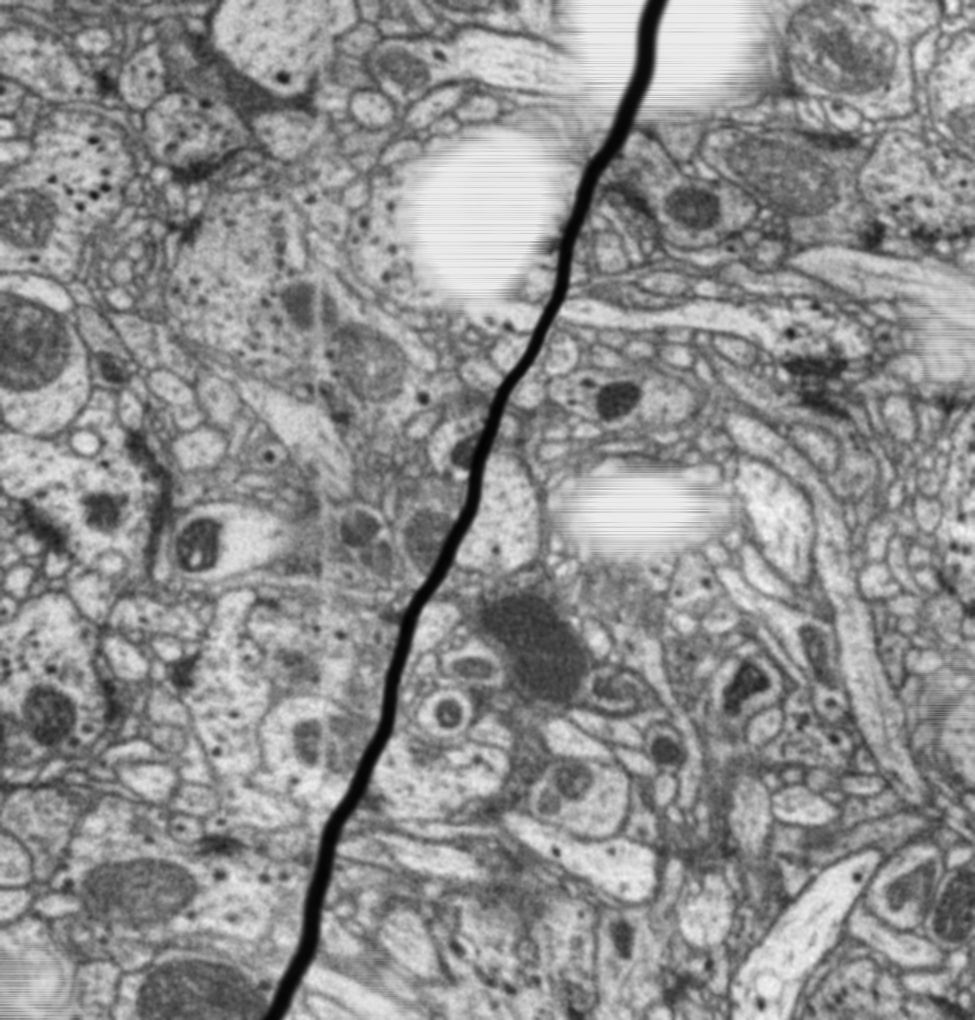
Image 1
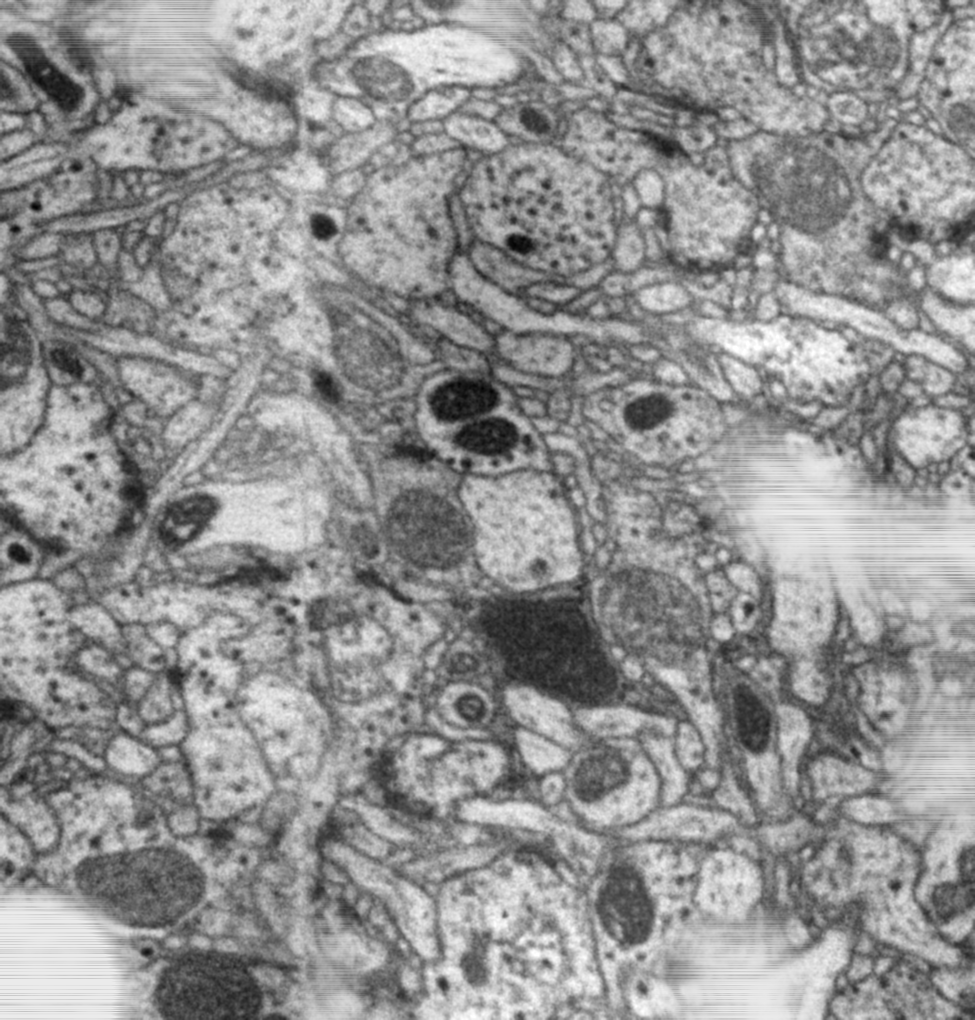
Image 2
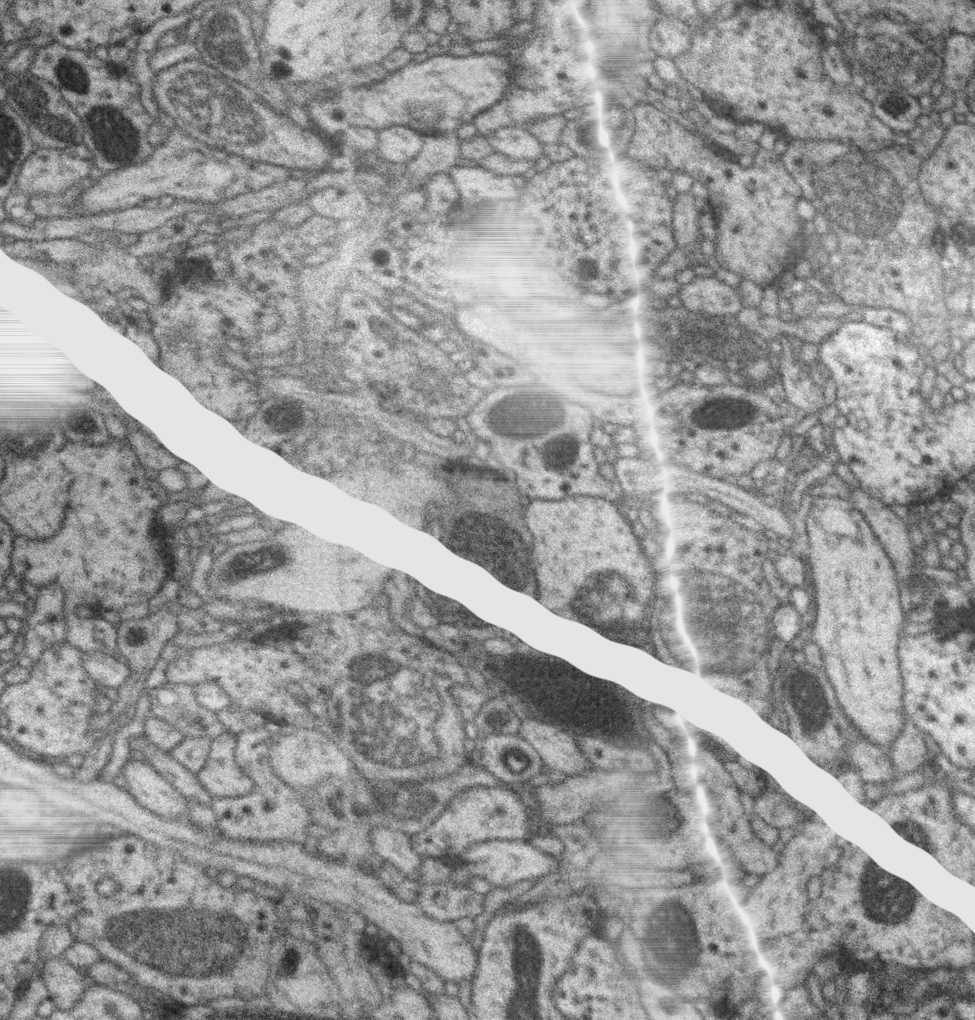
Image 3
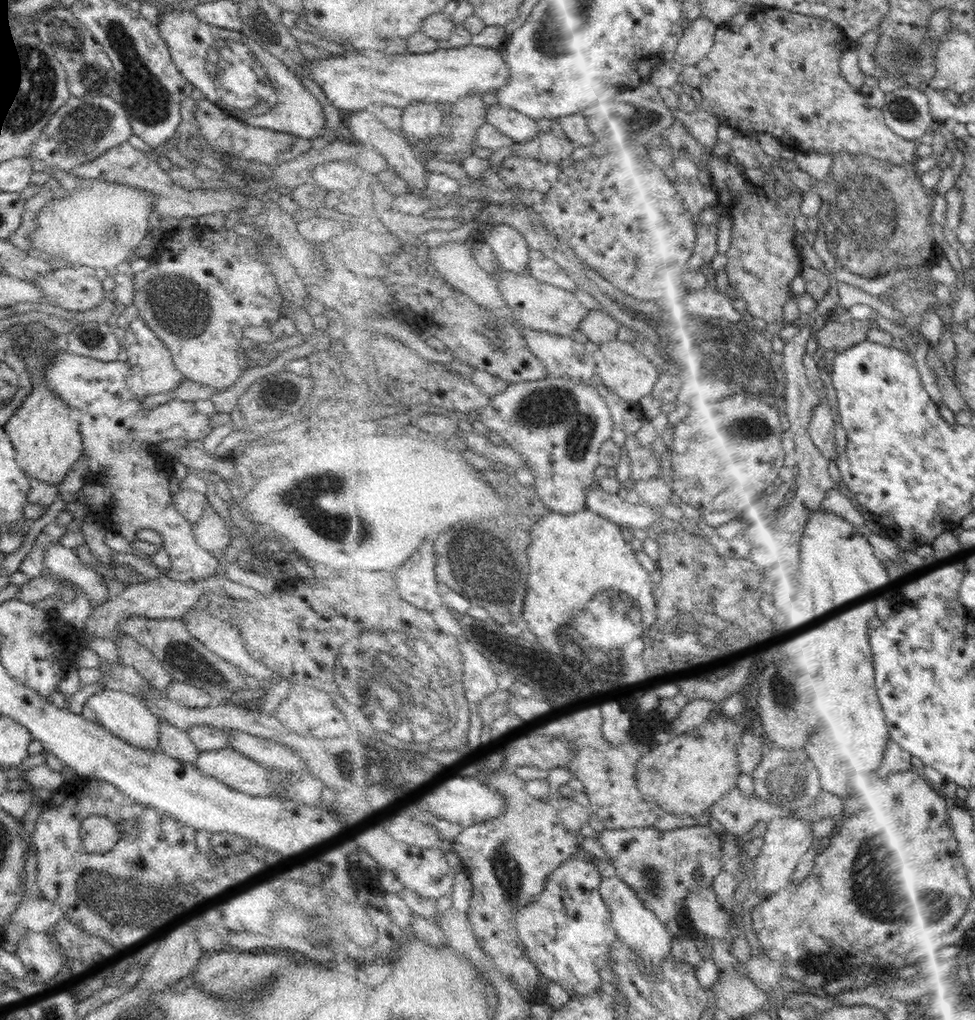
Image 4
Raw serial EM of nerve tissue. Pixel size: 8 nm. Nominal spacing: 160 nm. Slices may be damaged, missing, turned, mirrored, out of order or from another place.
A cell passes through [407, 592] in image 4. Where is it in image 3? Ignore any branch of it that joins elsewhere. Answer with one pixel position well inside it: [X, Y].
[403, 587]

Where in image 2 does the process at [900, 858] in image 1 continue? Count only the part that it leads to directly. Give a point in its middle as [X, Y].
[958, 867]

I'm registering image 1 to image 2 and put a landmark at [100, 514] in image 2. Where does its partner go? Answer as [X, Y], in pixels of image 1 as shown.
[125, 521]

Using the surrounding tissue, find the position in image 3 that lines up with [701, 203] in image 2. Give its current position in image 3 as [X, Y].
[750, 205]

